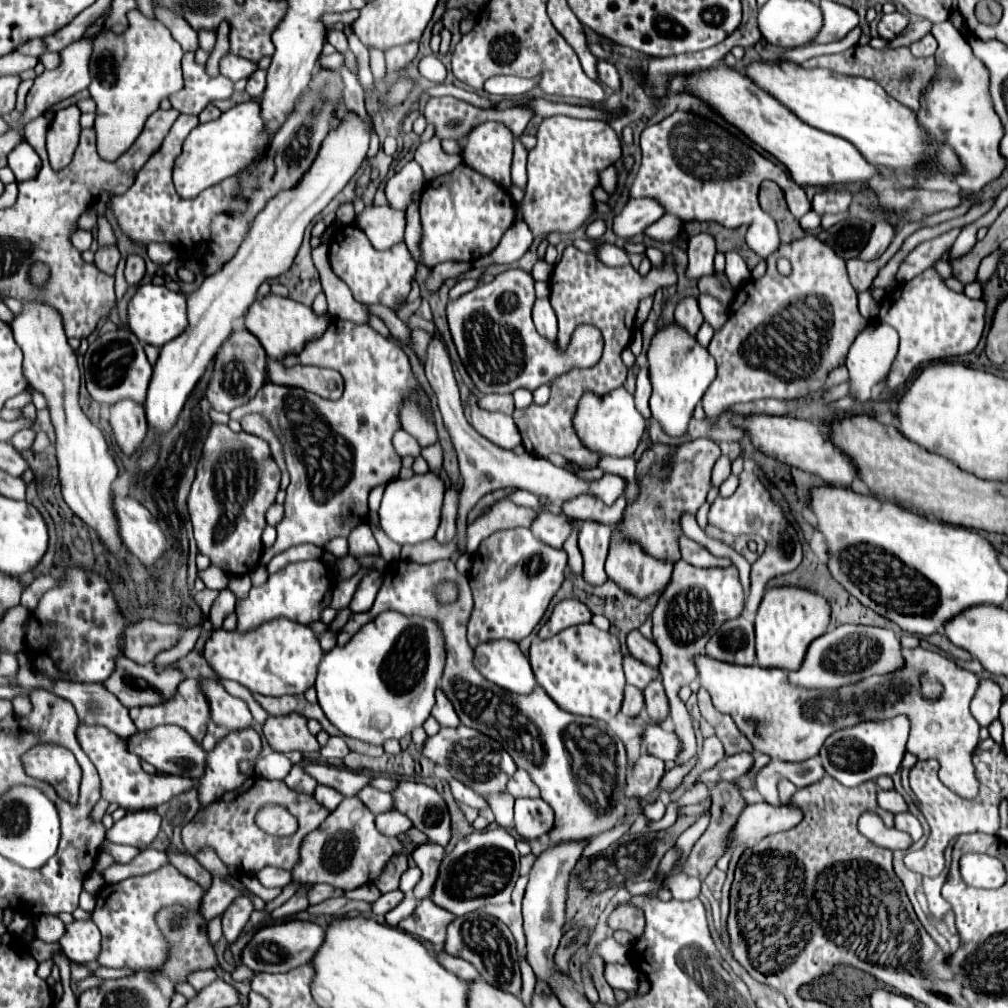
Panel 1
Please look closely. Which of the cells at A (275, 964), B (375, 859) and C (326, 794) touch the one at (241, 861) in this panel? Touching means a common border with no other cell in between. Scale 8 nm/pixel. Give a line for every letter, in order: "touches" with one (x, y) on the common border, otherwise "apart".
A: apart
B: touches (304, 839)
C: touches (321, 803)

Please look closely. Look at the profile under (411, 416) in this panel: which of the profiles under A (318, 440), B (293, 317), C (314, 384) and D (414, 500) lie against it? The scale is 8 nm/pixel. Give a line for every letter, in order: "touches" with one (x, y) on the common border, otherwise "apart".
A: touches (398, 410)
B: apart
C: apart
D: apart

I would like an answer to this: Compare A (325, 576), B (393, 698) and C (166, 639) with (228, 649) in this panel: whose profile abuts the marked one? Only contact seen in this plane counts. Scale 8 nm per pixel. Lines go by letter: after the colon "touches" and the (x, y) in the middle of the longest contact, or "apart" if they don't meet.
A: touches (272, 620)
B: touches (317, 668)
C: apart

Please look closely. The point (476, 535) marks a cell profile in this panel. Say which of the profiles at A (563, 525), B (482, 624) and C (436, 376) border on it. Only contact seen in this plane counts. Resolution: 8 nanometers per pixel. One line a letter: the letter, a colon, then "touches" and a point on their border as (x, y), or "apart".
A: touches (535, 519)
B: touches (497, 531)
C: touches (466, 537)

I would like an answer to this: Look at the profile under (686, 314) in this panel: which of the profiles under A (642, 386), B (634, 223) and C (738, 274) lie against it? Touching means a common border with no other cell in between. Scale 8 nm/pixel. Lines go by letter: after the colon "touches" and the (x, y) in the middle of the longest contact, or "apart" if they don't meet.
A: apart
B: apart
C: apart

